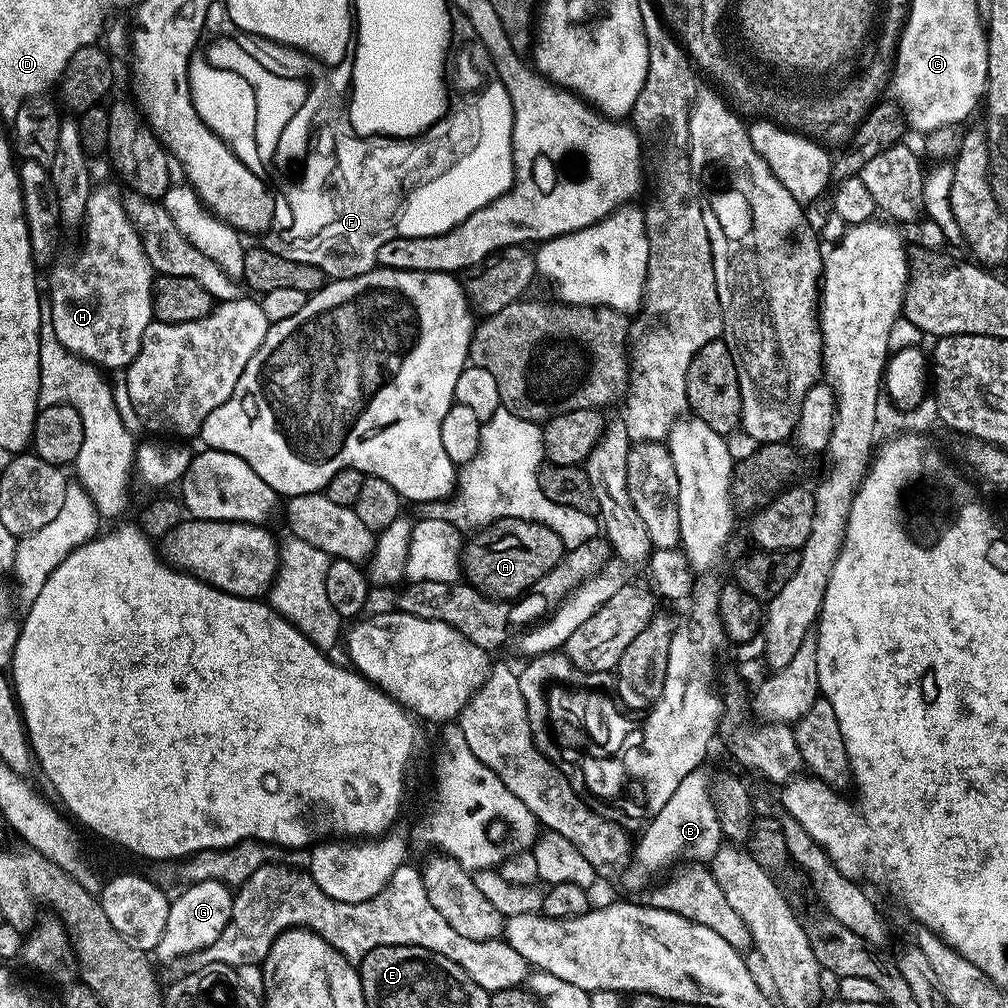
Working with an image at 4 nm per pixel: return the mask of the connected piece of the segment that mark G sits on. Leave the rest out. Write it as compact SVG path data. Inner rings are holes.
M207 880L197 884L189 884L177 896L171 897L166 914L166 928L162 930L162 942L158 942L154 953L155 959L180 960L195 956L204 948L209 948L226 930L226 922L230 922L233 889L220 880Z

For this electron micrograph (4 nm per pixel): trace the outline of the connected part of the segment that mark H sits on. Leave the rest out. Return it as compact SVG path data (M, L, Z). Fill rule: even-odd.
M93 187L90 202L86 202L83 232L84 245L81 246L80 253L65 264L53 263L47 273L49 276L48 288L46 284L46 304L52 313L54 334L58 342L66 346L66 350L95 364L97 368L124 370L138 354L142 346L142 334L146 334L146 326L154 319L152 310L154 269L138 230L126 214L124 200L114 189Z

